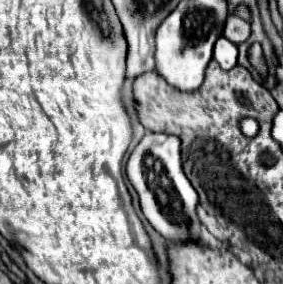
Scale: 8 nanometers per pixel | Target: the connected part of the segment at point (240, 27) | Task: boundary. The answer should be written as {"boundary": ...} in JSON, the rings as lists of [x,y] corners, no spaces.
{"boundary":[[[227,16],[223,36],[227,40],[231,40],[233,44],[245,42],[249,38],[249,24],[243,18],[239,18],[239,16]]]}

